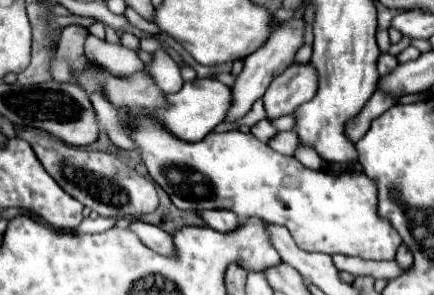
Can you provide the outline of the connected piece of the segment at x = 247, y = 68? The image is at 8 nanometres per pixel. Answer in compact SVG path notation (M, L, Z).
M289 20L289 22L283 22L277 32L271 34L271 38L257 50L253 52L251 56L245 58L245 64L243 64L243 70L241 74L235 78L233 86L231 86L231 92L233 92L233 104L229 106L229 112L225 116L225 122L237 122L239 118L243 118L251 106L265 94L267 86L271 84L271 80L275 76L279 76L285 68L291 66L293 62L293 56L297 52L297 48L303 44L303 20Z

